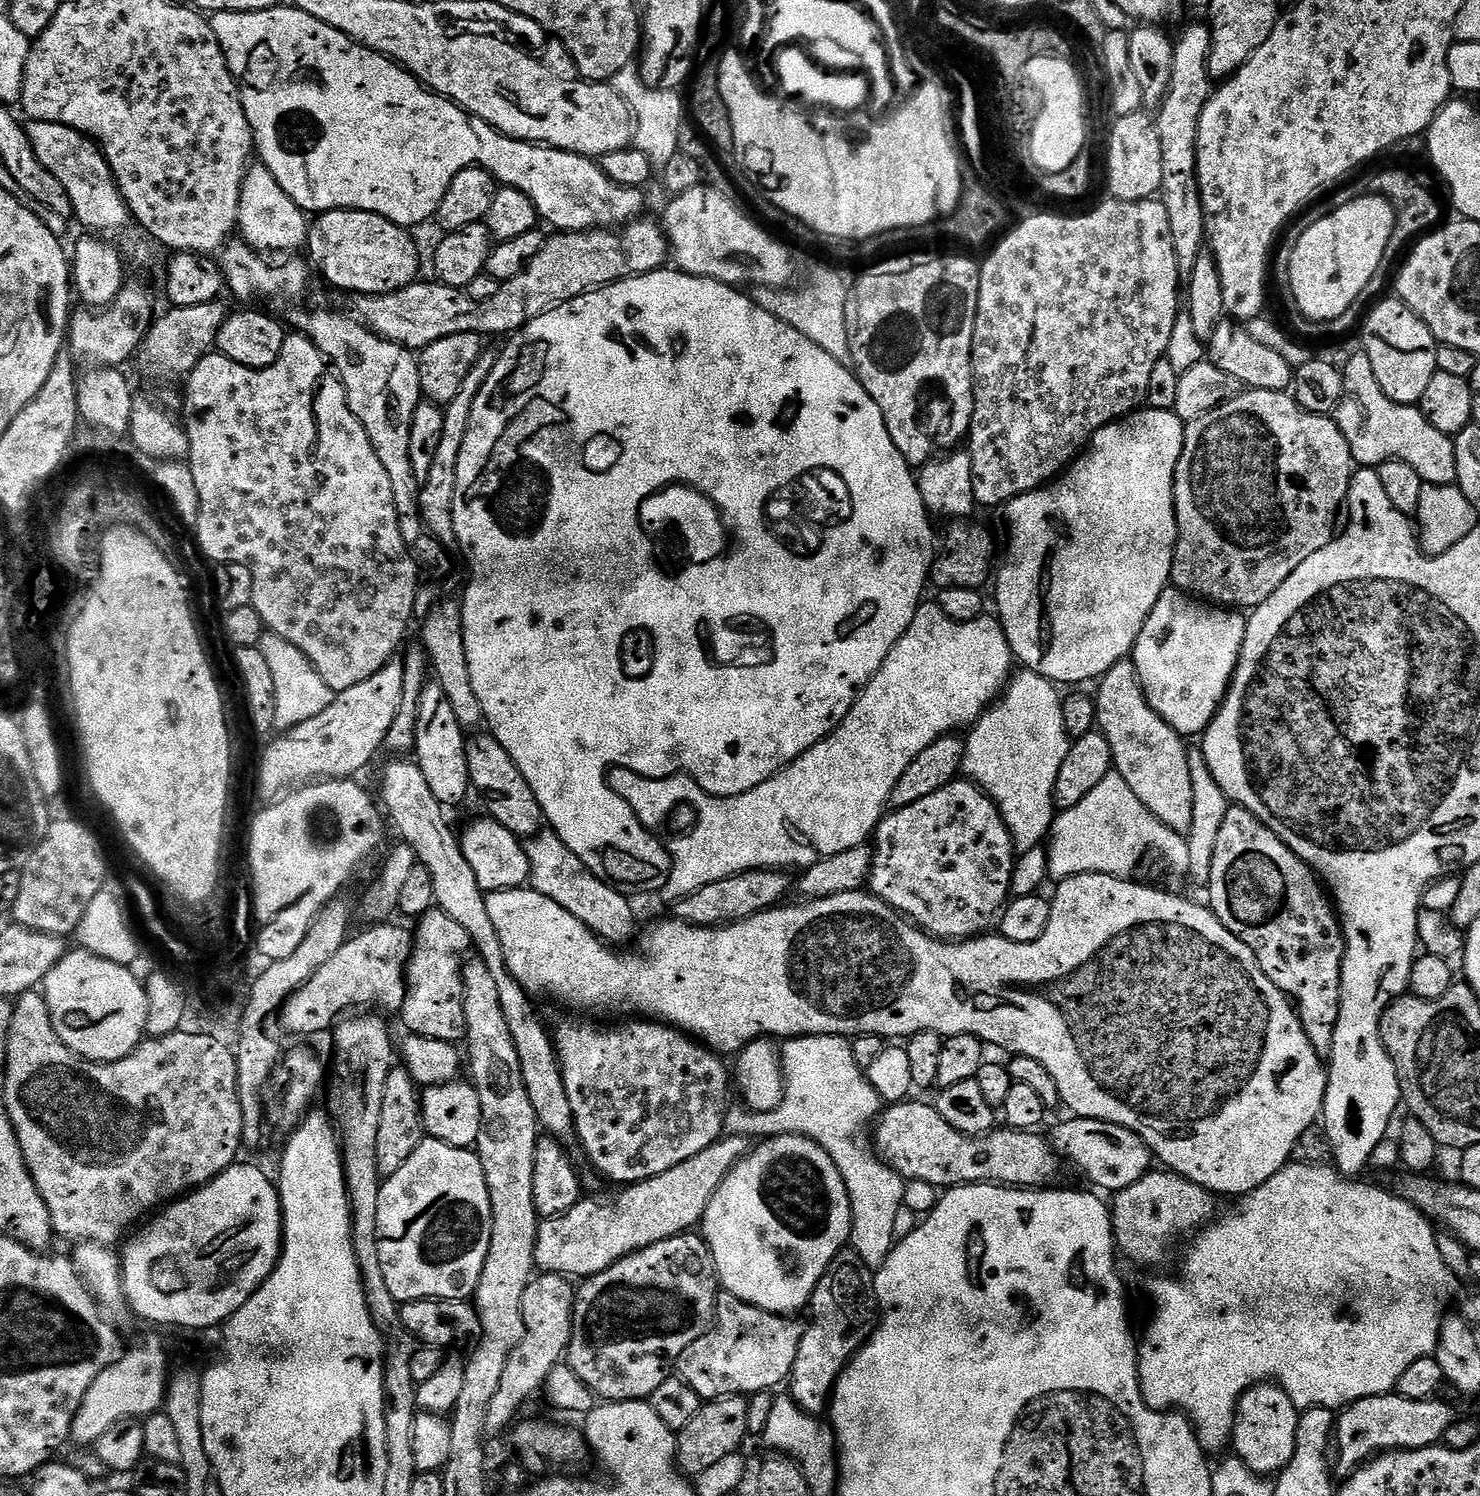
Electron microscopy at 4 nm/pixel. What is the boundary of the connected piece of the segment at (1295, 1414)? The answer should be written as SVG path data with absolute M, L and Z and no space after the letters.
M1265 1382L1255 1384L1247 1388L1236 1407L1236 1425L1232 1428L1231 1447L1236 1447L1235 1459L1241 1460L1250 1470L1265 1478L1275 1477L1294 1458L1294 1438L1298 1438L1298 1422L1300 1421L1301 1409L1290 1402L1290 1394L1282 1390L1279 1384Z

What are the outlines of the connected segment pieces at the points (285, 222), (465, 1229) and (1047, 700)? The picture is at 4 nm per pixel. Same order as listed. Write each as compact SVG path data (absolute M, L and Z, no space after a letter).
M256 162L244 175L236 226L239 239L259 253L292 254L295 253L292 252L295 248L303 249L307 245L310 220L304 209L294 202L294 198L290 198L290 194L286 194L286 190L278 186L278 178L274 178L274 174L270 174L270 170L264 164Z
M425 1138L420 1141L418 1150L406 1158L398 1174L387 1177L380 1185L378 1194L378 1259L382 1262L382 1274L386 1278L386 1287L394 1294L396 1303L403 1305L415 1300L460 1300L467 1301L475 1297L476 1287L482 1278L482 1266L486 1266L486 1250L490 1250L490 1190L486 1186L486 1174L482 1174L482 1162L476 1157L472 1148L455 1148L441 1140Z
M1020 670L1020 673L1013 678L1012 685L1005 690L1004 697L973 726L972 733L966 736L964 740L963 775L971 780L972 783L979 784L987 796L998 806L998 810L1004 819L1004 825L1007 826L1017 853L1020 854L1041 847L1041 845L1047 841L1052 830L1052 821L1055 820L1058 815L1058 809L1056 807L1056 783L1058 782L1058 774L1062 770L1062 762L1066 762L1066 754L1070 754L1070 750L1072 749L1073 737L1068 734L1066 718L1064 717L1064 702L1061 693L1058 694L1056 692L1059 692L1057 685L1053 684L1051 680L1047 680L1045 676L1039 676L1037 672Z

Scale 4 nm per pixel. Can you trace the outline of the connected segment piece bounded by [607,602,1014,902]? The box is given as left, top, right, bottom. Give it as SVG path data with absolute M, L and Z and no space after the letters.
M921 603L914 622L910 622L906 634L902 634L894 650L890 650L886 662L865 686L844 721L793 764L762 782L762 786L754 786L754 790L737 796L711 796L695 782L690 782L687 772L651 777L638 774L630 766L609 769L608 785L647 828L663 825L668 810L681 797L695 801L700 808L697 824L684 835L677 835L670 844L672 869L662 896L675 902L702 890L702 886L710 886L710 882L722 882L722 878L759 868L805 870L820 860L842 854L842 850L865 843L884 819L894 786L898 786L898 778L906 774L906 766L910 766L926 746L960 730L956 728L974 723L987 710L988 703L1003 690L1014 665L1012 647L1008 645L1003 626L999 619L992 617L991 620L988 614L974 622L954 622L941 610L939 603L928 603Z

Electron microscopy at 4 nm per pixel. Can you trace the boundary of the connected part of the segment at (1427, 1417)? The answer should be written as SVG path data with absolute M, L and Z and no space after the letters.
M1399 1394L1386 1396L1371 1396L1362 1398L1358 1402L1349 1404L1336 1416L1336 1430L1334 1433L1334 1468L1341 1477L1347 1478L1363 1464L1368 1463L1373 1456L1382 1452L1404 1452L1405 1450L1422 1450L1439 1445L1444 1438L1444 1431L1458 1418L1448 1404L1443 1404L1440 1398L1430 1400L1411 1400Z

